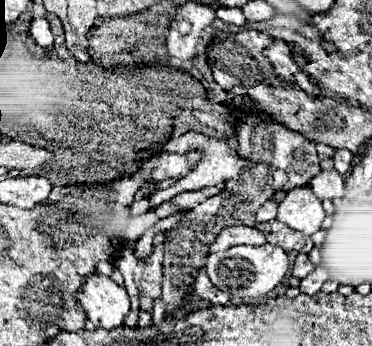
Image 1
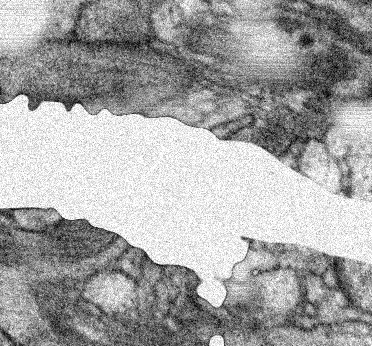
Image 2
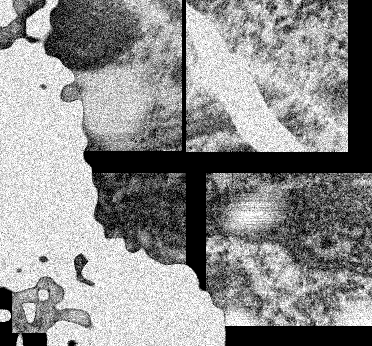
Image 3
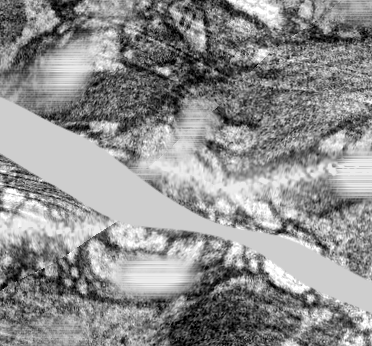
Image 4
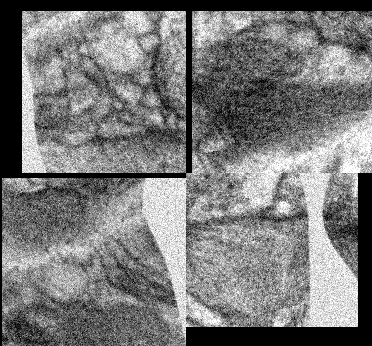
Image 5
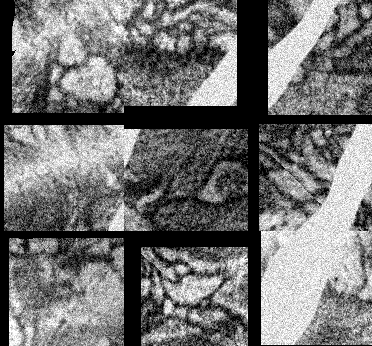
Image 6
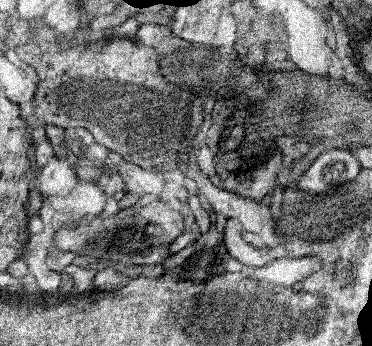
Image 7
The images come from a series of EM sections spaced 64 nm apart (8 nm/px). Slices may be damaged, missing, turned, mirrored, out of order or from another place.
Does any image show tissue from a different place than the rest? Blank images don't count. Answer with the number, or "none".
3

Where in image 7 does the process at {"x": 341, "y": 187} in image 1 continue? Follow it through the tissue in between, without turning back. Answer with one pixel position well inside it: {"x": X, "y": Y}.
{"x": 58, "y": 177}

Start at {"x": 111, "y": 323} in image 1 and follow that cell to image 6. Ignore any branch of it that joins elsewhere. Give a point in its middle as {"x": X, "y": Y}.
{"x": 191, "y": 291}

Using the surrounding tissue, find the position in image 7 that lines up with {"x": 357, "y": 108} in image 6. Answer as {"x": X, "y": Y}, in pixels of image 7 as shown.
{"x": 168, "y": 312}

